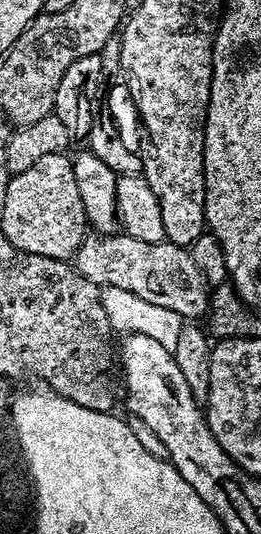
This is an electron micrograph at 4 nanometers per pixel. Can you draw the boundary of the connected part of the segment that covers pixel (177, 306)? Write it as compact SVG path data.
M90 232L74 253L72 265L100 288L122 288L141 300L178 313L183 320L198 320L201 314L203 317L210 309L208 283L185 246L168 241L148 244L148 240L136 240L121 232Z

